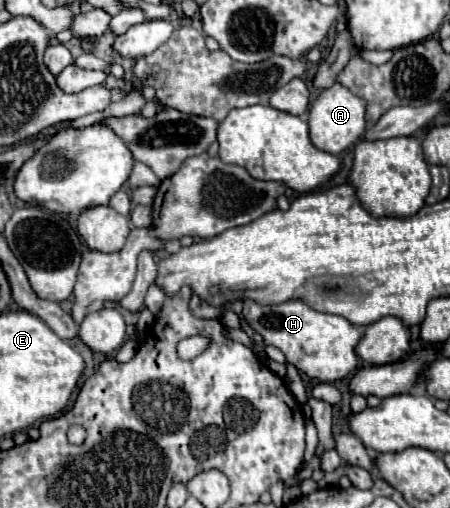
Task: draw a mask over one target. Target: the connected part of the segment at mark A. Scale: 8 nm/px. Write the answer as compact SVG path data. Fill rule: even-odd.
M334 83L330 89L324 89L316 99L316 103L310 107L308 125L314 147L332 155L340 155L342 151L352 147L366 131L364 113L366 113L366 101L354 95L352 91L348 91L346 87L342 87L340 83Z

